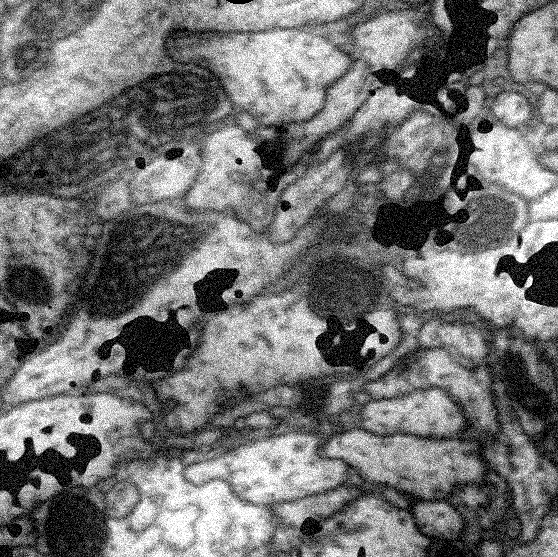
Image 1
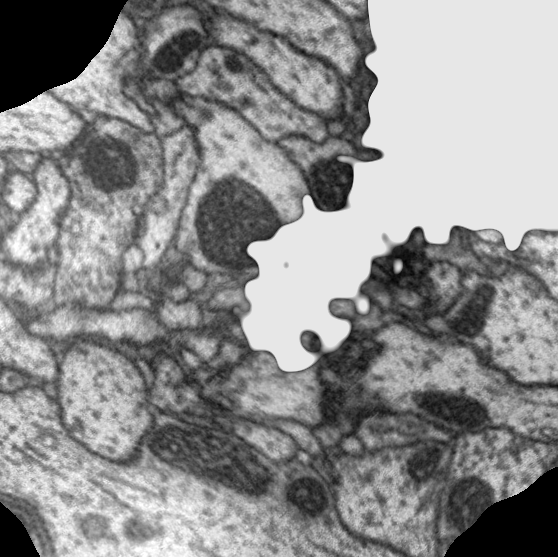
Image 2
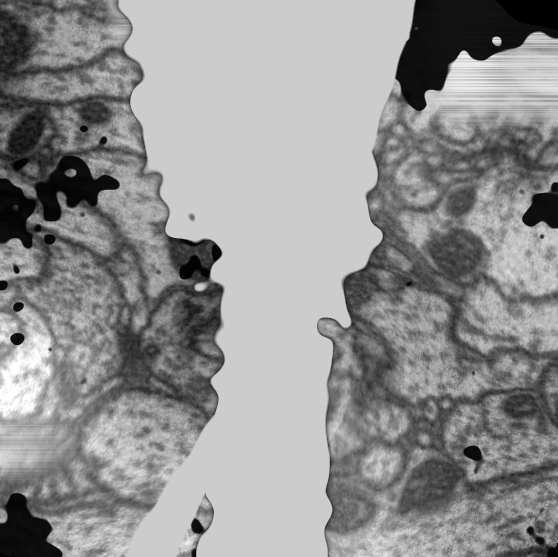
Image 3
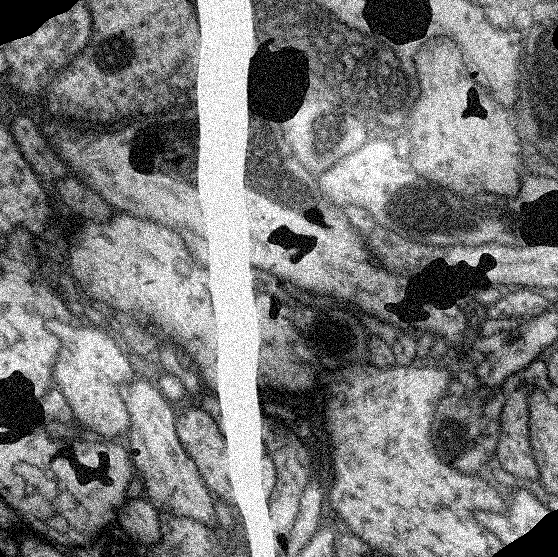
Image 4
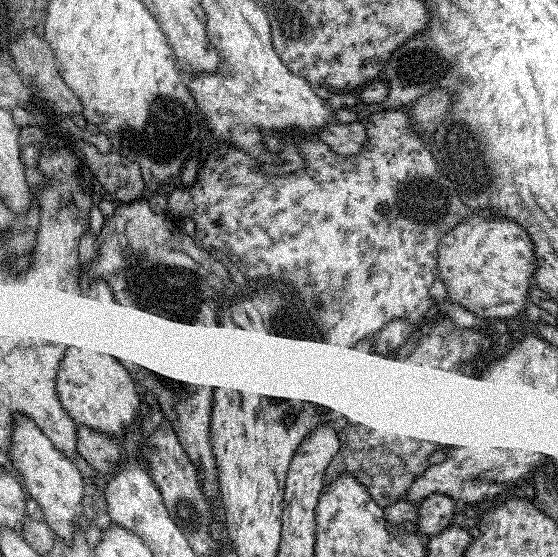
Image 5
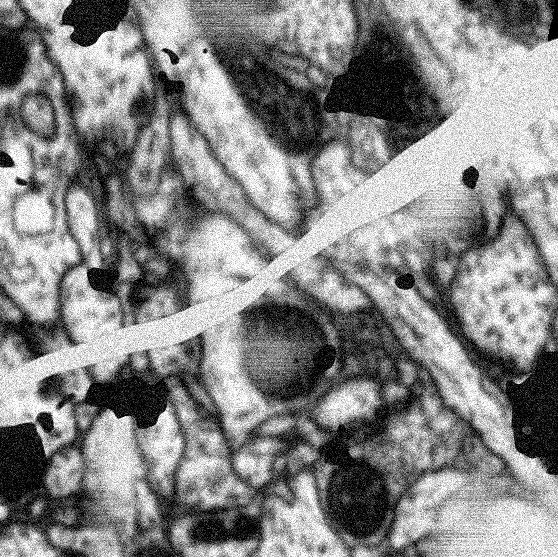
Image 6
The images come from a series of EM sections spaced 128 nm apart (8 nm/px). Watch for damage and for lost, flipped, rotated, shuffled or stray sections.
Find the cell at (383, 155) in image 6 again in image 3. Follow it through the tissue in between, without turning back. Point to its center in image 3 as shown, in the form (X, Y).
(384, 466)

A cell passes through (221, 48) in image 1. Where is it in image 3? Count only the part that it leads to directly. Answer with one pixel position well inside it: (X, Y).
(162, 446)

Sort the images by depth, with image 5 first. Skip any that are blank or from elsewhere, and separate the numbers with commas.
5, 3, 2, 6, 1, 4

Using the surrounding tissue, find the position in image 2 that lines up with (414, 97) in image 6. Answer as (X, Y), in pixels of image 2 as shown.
(267, 496)

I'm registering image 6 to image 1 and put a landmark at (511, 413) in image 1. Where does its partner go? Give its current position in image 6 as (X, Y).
(172, 519)

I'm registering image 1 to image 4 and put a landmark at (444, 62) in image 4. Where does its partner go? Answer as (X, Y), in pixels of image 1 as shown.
(188, 40)

